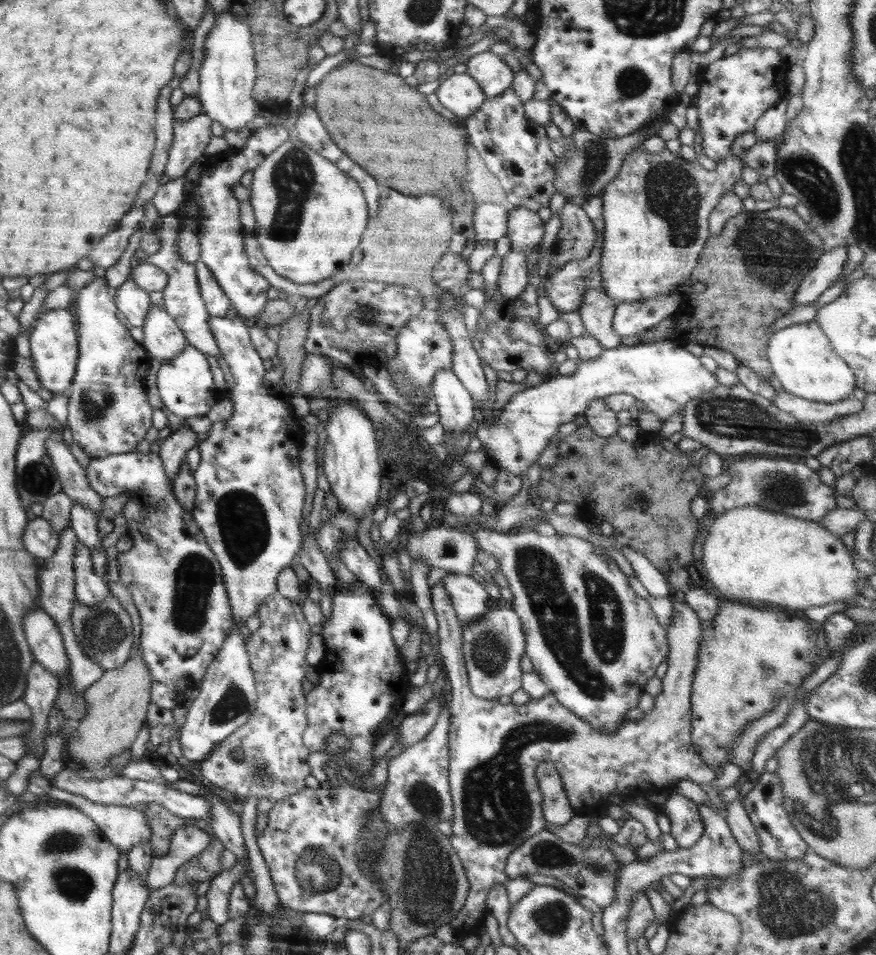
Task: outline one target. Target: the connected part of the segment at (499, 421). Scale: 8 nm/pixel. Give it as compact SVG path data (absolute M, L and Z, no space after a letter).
M669 340L652 344L635 346L619 345L605 349L598 357L578 361L578 369L569 376L555 373L550 378L544 378L537 386L528 387L524 391L514 393L498 416L492 416L482 426L474 428L474 436L478 437L486 448L486 456L497 468L504 468L514 476L528 474L530 464L534 462L547 447L548 440L558 433L558 428L564 422L572 422L577 415L583 414L588 403L596 398L626 393L642 400L648 410L660 418L660 422L672 418L685 404L696 398L704 391L711 391L718 385L716 376L706 370L701 364L700 357L685 350L684 346L676 345Z

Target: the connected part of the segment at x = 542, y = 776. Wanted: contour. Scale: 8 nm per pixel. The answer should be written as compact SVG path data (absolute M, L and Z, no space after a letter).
M540 762L535 769L538 788L542 792L543 818L555 826L567 824L574 816L575 810L568 801L568 795L562 787L562 777L552 762Z

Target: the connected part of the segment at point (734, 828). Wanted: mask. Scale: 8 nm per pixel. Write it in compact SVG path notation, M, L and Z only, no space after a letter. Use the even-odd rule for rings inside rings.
M740 797L728 802L728 808L724 815L732 837L742 847L742 852L758 855L761 852L760 842L758 842L753 825L749 822L748 814L740 802Z

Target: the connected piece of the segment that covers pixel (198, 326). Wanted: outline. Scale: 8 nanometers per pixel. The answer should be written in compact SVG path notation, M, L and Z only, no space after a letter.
M168 218L160 222L158 237L161 240L162 248L154 255L143 255L139 253L139 265L150 264L164 270L168 276L167 286L163 289L164 308L166 312L174 318L180 330L184 333L187 345L194 346L204 355L212 355L217 360L221 358L216 342L210 332L208 326L208 310L206 310L205 302L200 294L198 287L195 267L193 264L188 264L182 257L179 256L176 248L174 248L175 239L179 230L180 222L178 218Z

